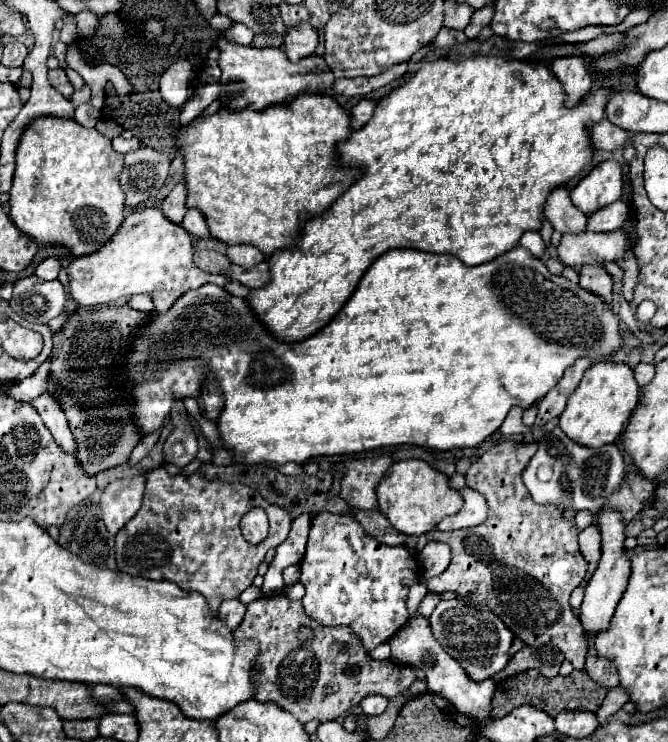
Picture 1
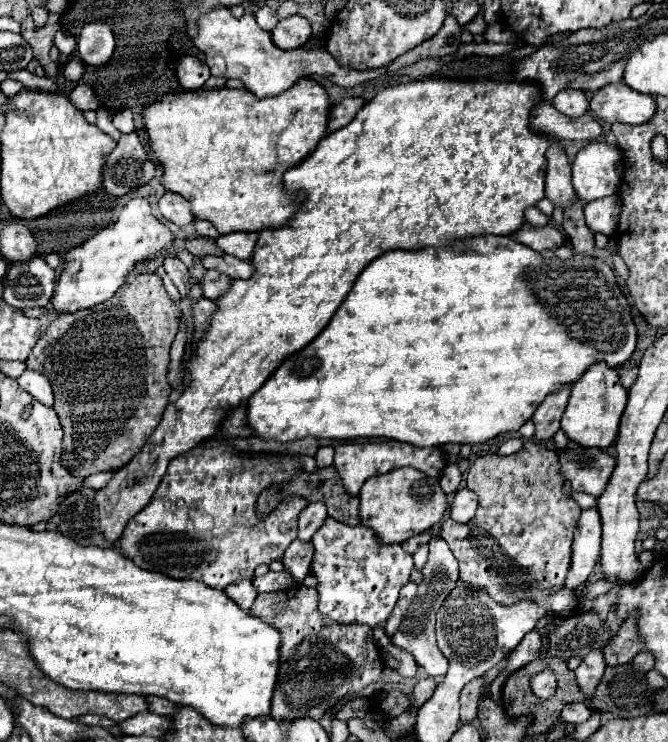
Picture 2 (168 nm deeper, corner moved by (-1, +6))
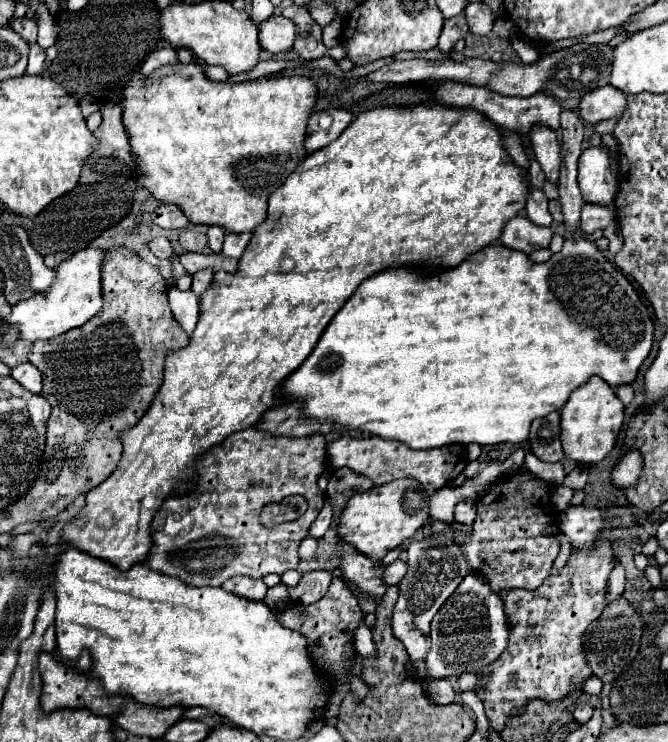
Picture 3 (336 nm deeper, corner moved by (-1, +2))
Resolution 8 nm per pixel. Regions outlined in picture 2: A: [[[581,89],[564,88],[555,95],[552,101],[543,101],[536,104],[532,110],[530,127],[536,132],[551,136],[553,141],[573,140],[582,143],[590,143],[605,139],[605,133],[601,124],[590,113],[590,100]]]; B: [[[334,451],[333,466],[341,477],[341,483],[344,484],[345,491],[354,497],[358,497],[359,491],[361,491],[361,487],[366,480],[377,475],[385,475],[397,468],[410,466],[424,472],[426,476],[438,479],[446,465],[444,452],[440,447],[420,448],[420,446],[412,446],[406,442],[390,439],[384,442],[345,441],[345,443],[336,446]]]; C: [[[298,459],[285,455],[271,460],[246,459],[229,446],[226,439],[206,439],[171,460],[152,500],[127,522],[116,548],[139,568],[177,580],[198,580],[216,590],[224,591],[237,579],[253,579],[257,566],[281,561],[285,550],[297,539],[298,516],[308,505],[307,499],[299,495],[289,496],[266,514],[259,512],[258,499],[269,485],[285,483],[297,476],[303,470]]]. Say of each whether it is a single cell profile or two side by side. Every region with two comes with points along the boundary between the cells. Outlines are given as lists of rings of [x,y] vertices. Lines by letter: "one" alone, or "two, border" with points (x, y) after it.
A: two, border (552, 101), (552, 104), (559, 111), (573, 117), (589, 111)
B: one
C: one

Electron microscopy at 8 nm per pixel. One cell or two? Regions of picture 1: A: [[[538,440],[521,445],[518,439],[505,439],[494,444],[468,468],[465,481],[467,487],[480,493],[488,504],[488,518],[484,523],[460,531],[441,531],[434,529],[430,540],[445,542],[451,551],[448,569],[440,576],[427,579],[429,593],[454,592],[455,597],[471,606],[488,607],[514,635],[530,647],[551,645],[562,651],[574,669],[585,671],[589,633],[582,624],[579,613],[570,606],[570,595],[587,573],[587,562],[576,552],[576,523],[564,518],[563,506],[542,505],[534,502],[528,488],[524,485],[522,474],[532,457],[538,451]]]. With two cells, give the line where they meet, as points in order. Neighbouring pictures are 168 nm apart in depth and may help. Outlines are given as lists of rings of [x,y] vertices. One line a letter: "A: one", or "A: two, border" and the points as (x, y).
A: one

